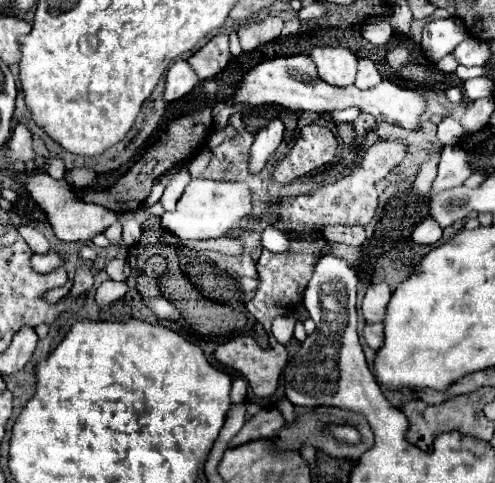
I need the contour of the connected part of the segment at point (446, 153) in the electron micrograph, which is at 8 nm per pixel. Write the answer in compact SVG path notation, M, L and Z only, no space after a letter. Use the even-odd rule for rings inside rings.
M456 144L444 146L440 154L440 164L438 164L438 176L432 184L430 194L462 186L464 180L472 174L474 174L474 166L468 160L466 152Z

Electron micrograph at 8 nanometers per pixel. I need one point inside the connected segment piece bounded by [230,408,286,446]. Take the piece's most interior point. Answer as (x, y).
(267, 422)

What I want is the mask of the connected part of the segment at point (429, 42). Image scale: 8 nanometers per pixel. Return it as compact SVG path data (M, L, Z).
M456 18L430 20L424 24L422 50L430 60L438 62L466 38L468 38L468 32L466 32L462 20L456 20Z

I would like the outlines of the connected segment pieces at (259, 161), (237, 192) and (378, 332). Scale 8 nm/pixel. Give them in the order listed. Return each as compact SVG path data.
M278 118L272 120L266 128L262 128L256 134L256 138L250 146L250 162L248 162L248 170L252 174L258 174L260 170L264 170L264 166L272 158L274 150L282 142L282 134L284 134L284 124Z
M194 178L178 200L174 212L162 216L162 228L176 234L182 240L208 240L226 238L232 230L240 230L238 220L252 212L252 192L244 182L218 182L206 178Z
M366 324L364 326L364 338L366 344L374 350L380 348L380 344L384 342L384 326L382 324Z

